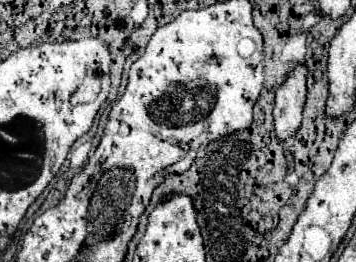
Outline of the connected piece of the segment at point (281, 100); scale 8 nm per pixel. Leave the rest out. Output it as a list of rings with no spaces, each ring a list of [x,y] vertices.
[[[298,64],[288,72],[286,80],[276,90],[274,130],[280,140],[294,136],[294,132],[300,128],[302,108],[306,102],[306,76],[308,76],[306,64]]]

